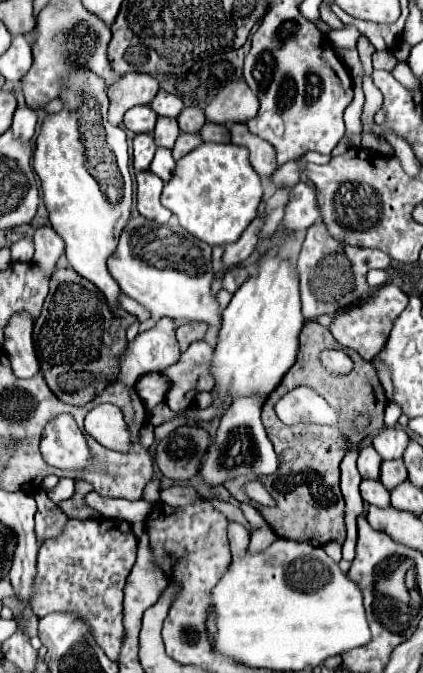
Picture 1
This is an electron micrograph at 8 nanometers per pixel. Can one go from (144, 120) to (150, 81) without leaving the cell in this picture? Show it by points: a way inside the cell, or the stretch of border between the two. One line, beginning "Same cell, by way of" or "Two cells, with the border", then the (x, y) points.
Two cells, with the border (123, 123), (124, 114), (126, 114), (126, 112), (128, 112), (130, 108), (134, 108), (134, 106), (150, 105)

